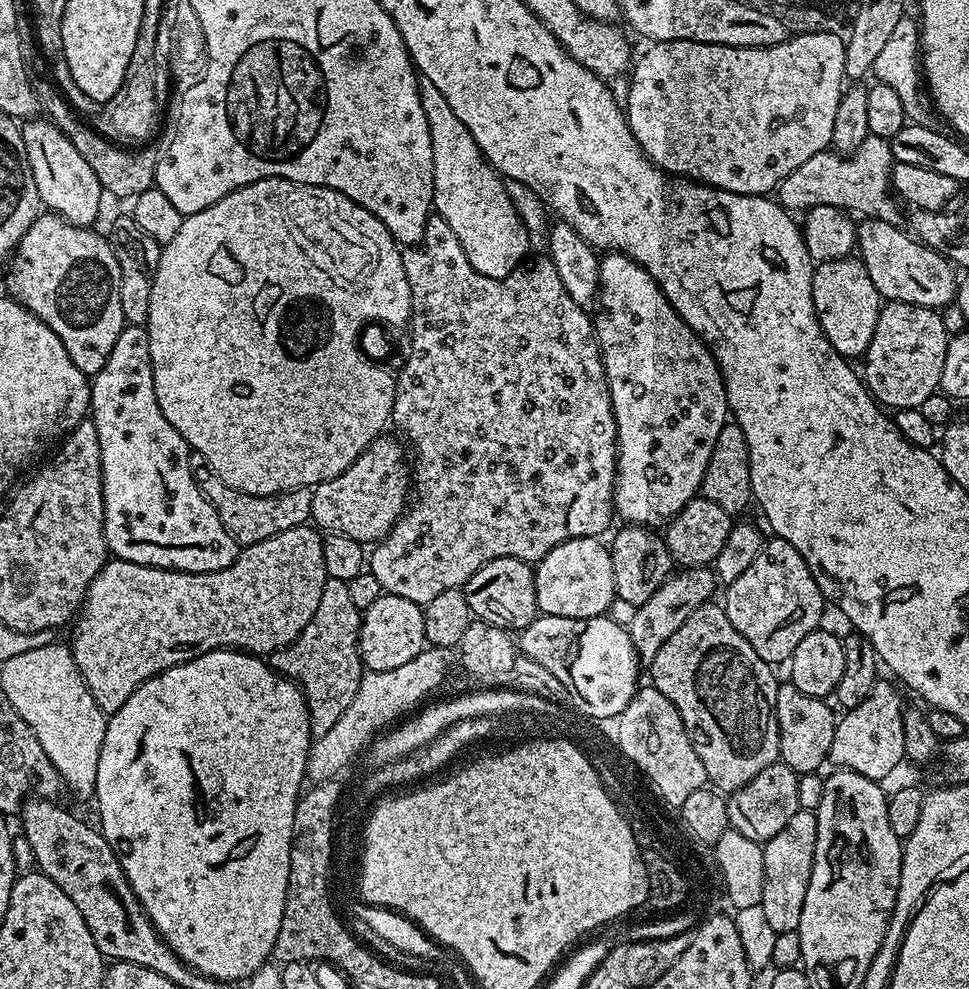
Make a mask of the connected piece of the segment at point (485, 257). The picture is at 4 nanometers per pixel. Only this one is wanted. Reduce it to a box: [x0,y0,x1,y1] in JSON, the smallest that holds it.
[419,77,529,280]

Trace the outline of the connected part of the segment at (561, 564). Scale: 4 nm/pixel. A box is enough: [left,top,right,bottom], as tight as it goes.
[535,536,617,618]

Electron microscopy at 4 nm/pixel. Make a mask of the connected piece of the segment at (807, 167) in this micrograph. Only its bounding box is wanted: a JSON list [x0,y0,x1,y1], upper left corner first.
[774,134,897,224]

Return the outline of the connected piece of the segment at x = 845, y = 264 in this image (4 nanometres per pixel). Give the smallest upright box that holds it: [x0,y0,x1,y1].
[812,260,882,358]

